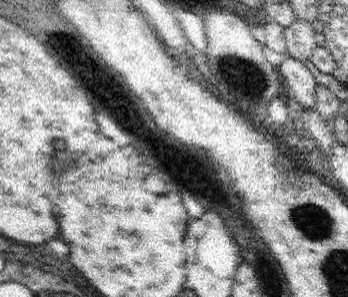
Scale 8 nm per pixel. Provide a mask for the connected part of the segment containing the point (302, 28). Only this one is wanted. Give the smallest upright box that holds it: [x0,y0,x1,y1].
[284,21,318,65]

